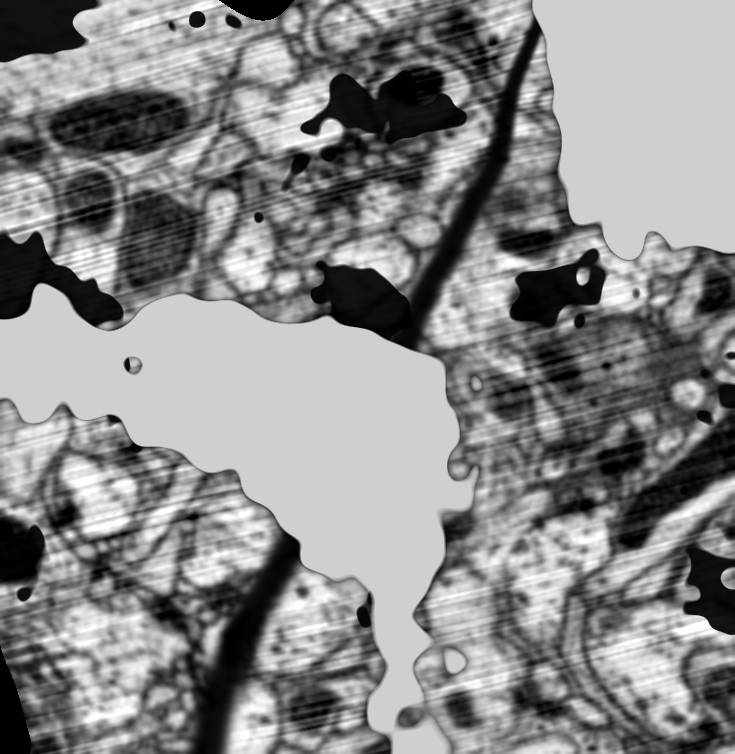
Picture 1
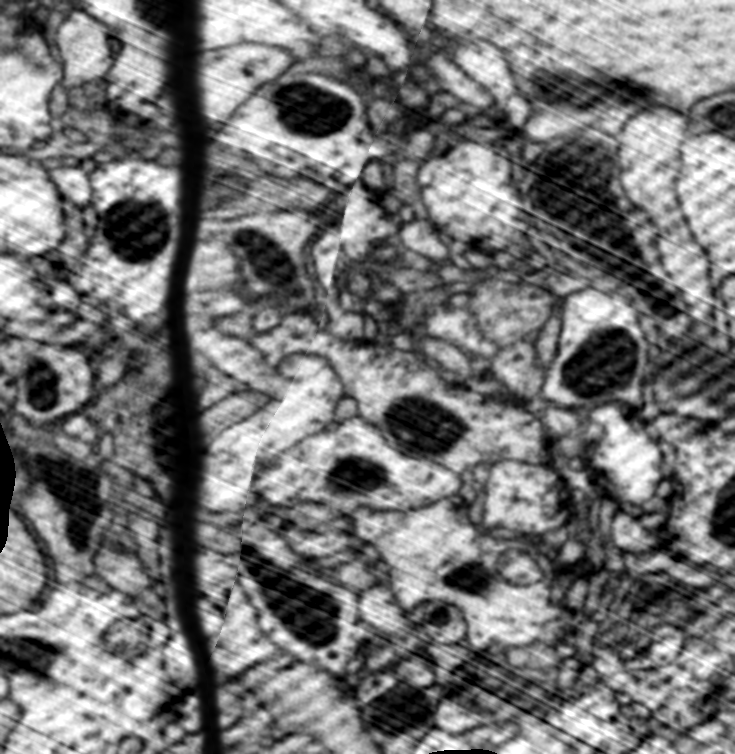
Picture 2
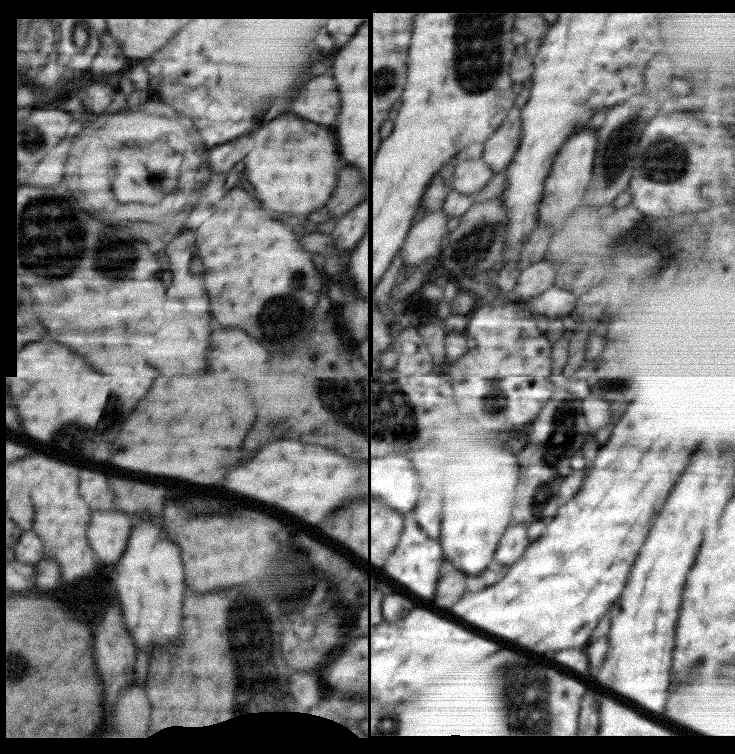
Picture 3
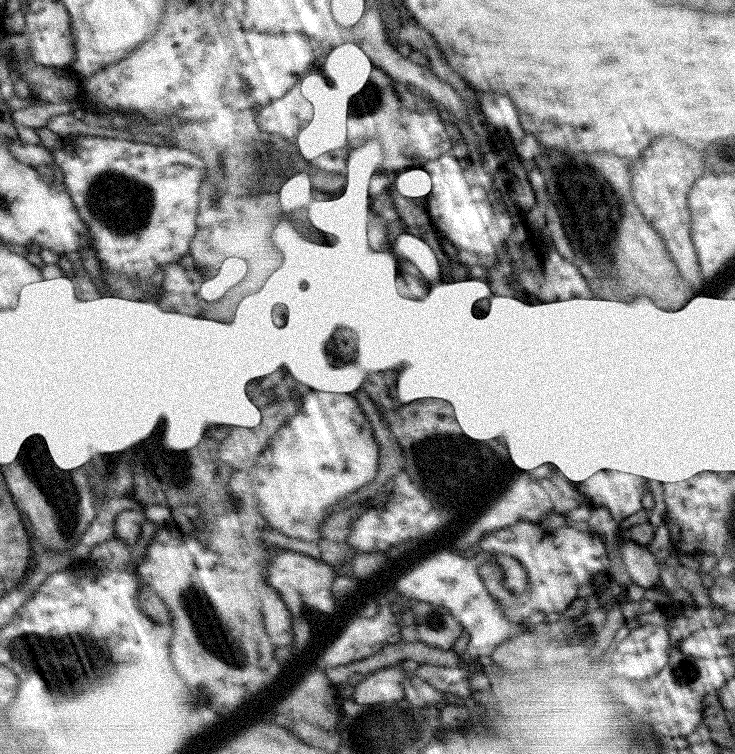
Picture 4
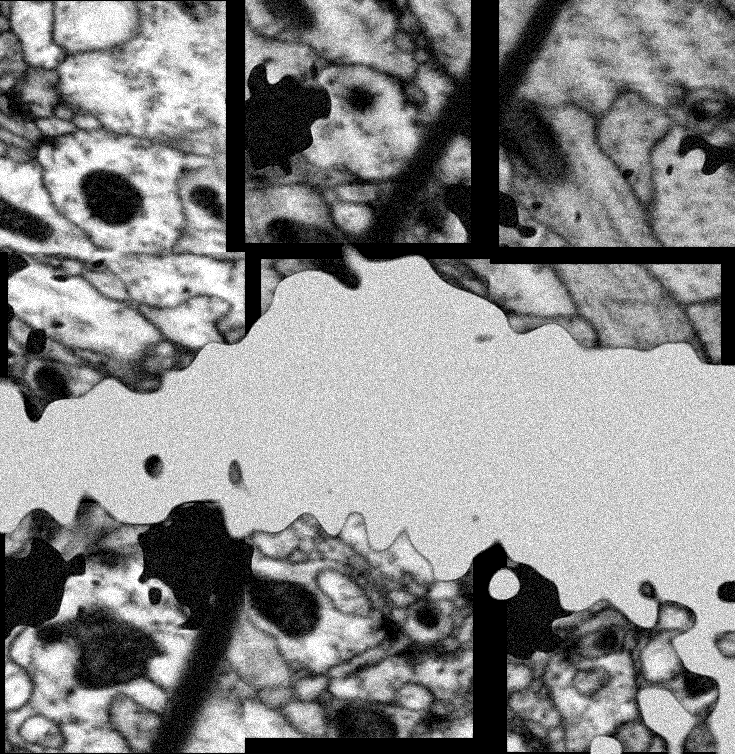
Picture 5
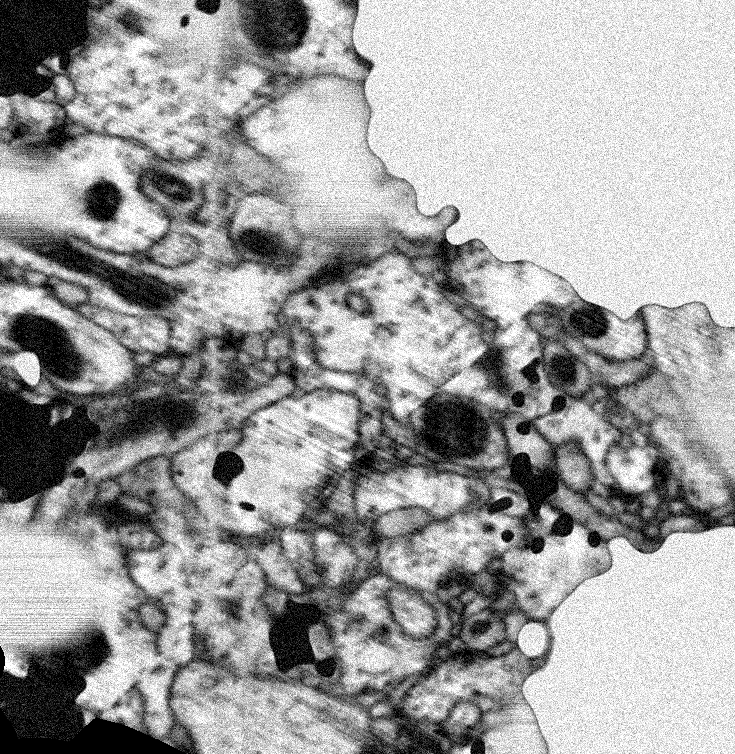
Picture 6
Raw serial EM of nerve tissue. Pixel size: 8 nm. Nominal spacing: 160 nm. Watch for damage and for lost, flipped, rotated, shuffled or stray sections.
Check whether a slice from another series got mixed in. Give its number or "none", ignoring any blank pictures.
3

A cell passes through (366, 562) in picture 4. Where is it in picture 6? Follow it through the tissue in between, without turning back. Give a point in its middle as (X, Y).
(403, 522)

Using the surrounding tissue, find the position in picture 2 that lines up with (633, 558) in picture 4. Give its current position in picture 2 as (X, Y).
(641, 547)

